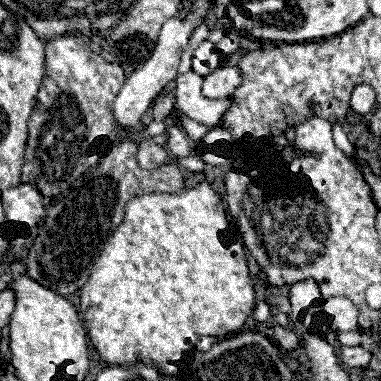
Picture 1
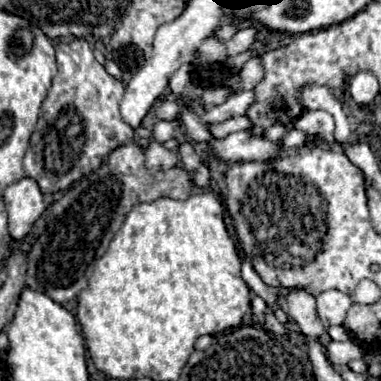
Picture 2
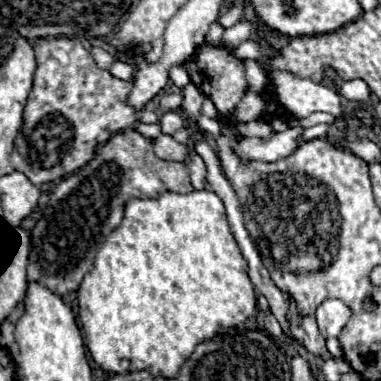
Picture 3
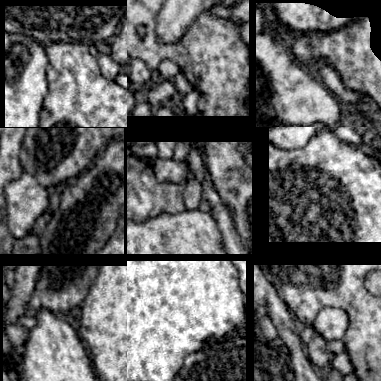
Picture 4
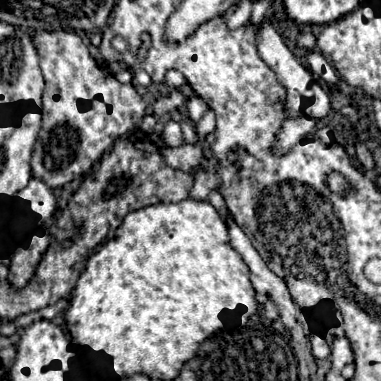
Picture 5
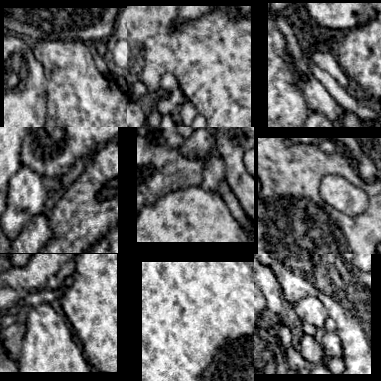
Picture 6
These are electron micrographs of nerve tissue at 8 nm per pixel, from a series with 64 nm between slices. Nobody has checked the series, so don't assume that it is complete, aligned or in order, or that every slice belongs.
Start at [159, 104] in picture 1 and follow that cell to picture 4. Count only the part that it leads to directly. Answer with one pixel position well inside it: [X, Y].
[165, 92]

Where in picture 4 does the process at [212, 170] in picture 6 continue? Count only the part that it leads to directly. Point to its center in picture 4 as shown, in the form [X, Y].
[193, 193]

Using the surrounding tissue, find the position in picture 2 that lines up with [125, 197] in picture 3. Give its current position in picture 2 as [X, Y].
[125, 207]

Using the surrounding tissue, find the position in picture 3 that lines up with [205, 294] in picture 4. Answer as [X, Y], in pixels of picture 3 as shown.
[215, 284]

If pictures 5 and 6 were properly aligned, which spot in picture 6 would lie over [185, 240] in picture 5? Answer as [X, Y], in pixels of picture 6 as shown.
[196, 226]

